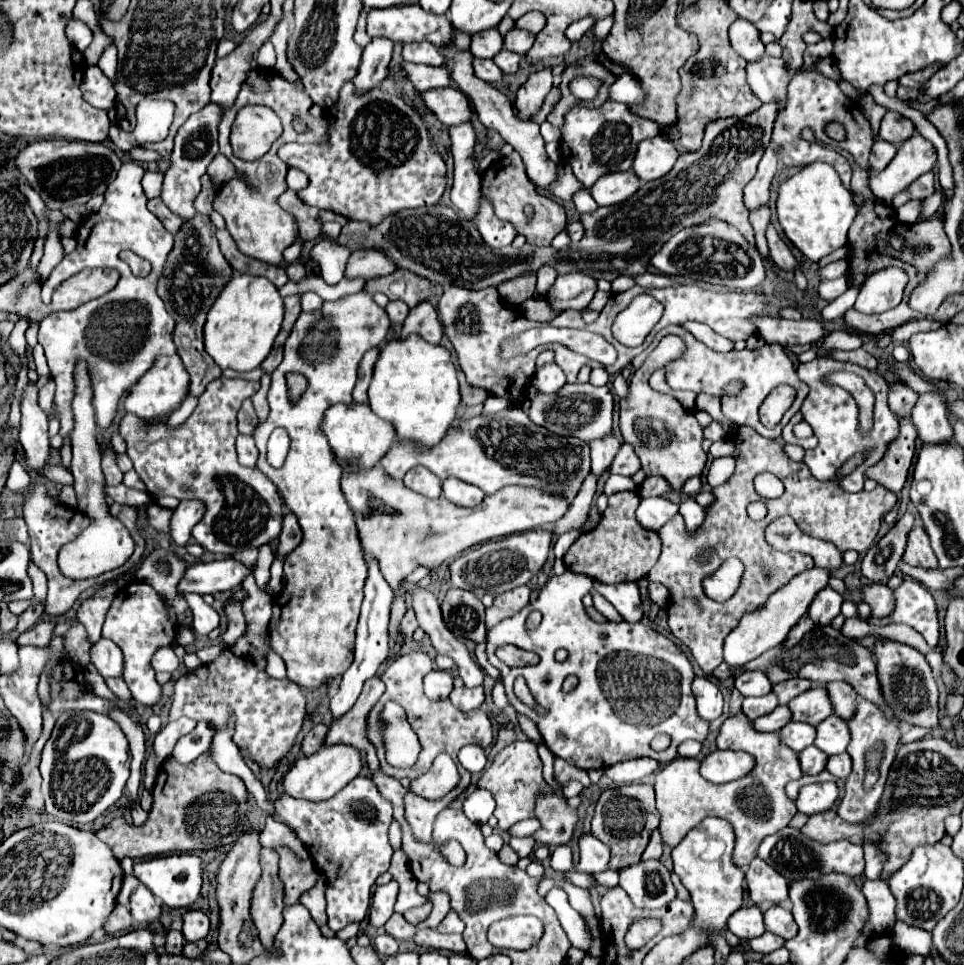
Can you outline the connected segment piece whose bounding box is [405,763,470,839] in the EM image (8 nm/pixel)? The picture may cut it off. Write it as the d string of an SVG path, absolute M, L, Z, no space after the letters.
M458 763L458 767L460 767L460 785L446 795L444 799L435 802L428 801L420 796L411 796L411 799L405 799L405 817L410 823L416 839L428 839L436 815L468 789L470 771L466 771L460 763Z

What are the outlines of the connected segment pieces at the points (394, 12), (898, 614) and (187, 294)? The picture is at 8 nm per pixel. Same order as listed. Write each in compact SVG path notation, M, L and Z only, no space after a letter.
M400 5L386 9L370 9L368 11L368 35L370 37L388 37L392 41L410 43L410 41L430 41L438 49L454 43L454 25L446 15L426 13L420 5Z
M906 579L896 591L894 591L896 607L894 613L882 619L868 619L870 625L892 625L892 623L908 623L912 629L916 629L930 647L938 645L938 615L936 615L936 603L932 595L926 591L924 585L918 581Z
M196 215L190 221L184 221L180 231L174 235L174 249L166 261L166 269L158 279L158 295L170 309L170 315L176 321L174 327L174 343L178 355L190 373L190 393L188 397L202 395L208 381L220 377L222 369L212 361L212 357L204 351L202 329L206 323L206 315L226 283L234 277L234 269L226 261L220 251L220 243L216 239L216 227L206 215Z

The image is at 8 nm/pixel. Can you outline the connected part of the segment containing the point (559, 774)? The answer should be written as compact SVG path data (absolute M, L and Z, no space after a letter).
M554 757L554 779L558 781L560 787L570 779L580 781L584 787L590 787L590 779L588 779L588 773L584 769L578 769L578 767L574 767L558 757Z

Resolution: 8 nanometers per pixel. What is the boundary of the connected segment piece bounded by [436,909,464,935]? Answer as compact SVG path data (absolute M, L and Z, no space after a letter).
M452 909L448 911L448 915L442 919L442 923L436 927L440 933L462 933L464 931L464 923L462 923L462 919L458 917L458 915L454 915L452 913Z

